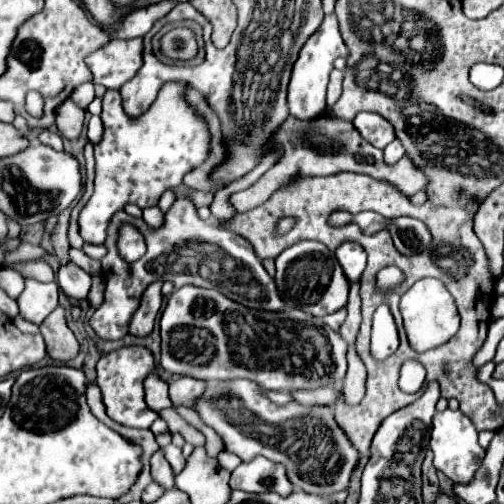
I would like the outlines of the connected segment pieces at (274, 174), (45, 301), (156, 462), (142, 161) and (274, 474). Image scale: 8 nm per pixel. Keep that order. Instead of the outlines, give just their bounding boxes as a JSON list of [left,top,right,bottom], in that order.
[[229,115,429,213],[17,279,59,325],[149,449,175,489],[79,81,211,243],[231,457,293,495]]

